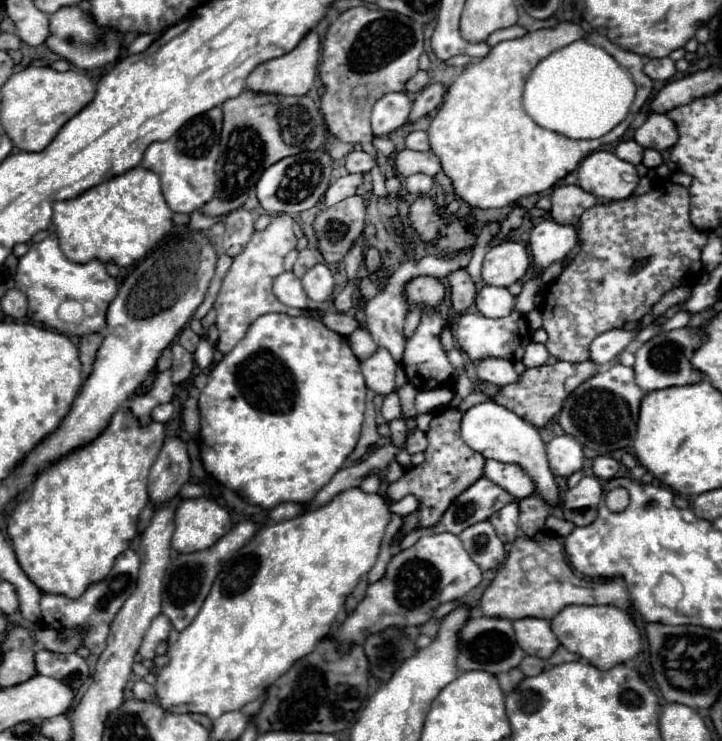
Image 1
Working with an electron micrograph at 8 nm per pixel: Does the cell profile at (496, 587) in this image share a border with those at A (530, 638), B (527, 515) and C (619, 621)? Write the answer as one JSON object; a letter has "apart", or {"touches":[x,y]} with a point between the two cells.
{"A":{"touches":[532,616]},"B":{"touches":[532,535]},"C":{"touches":[592,605]}}

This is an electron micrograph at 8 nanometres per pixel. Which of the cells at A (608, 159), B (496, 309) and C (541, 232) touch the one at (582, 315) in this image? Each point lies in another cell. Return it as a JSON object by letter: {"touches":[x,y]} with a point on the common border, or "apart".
{"A":{"touches":[616,200]},"B":"apart","C":{"touches":[576,232]}}

